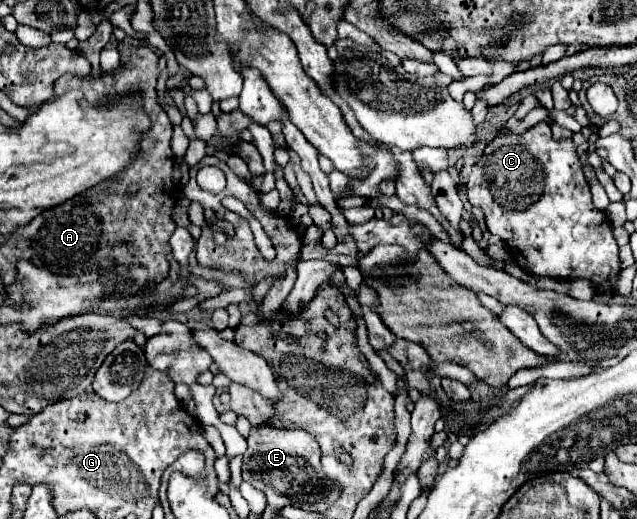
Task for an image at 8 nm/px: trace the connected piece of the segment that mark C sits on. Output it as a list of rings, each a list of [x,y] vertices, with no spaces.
[[[545,121],[523,135],[499,135],[489,143],[467,181],[467,199],[483,211],[487,229],[509,245],[523,271],[539,277],[587,279],[601,295],[615,291],[621,261],[611,221],[593,205],[577,145],[571,139],[555,141]]]

